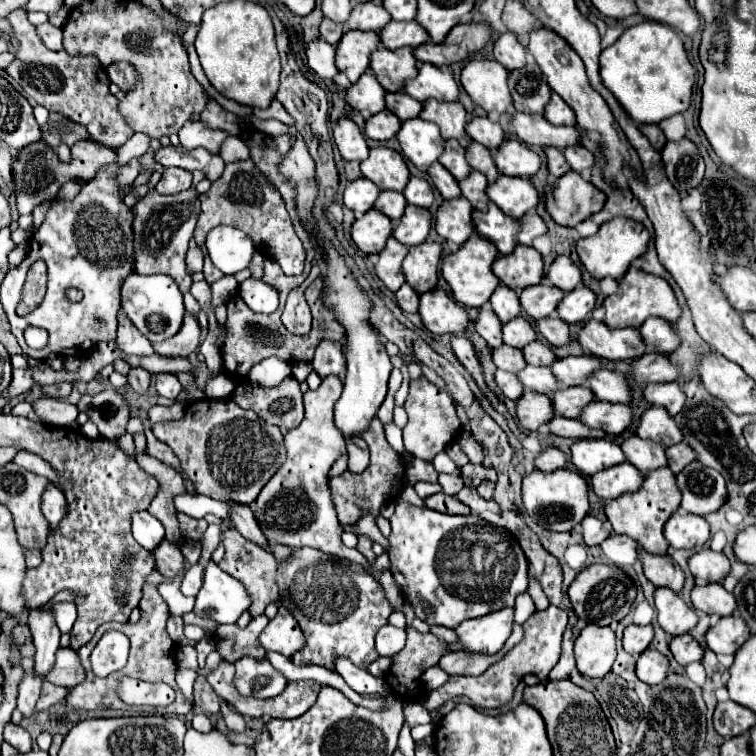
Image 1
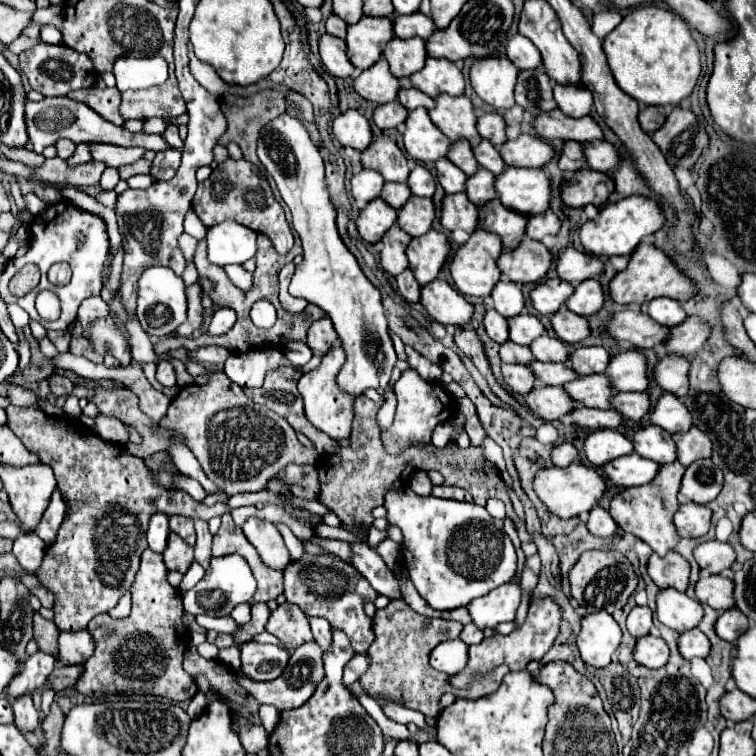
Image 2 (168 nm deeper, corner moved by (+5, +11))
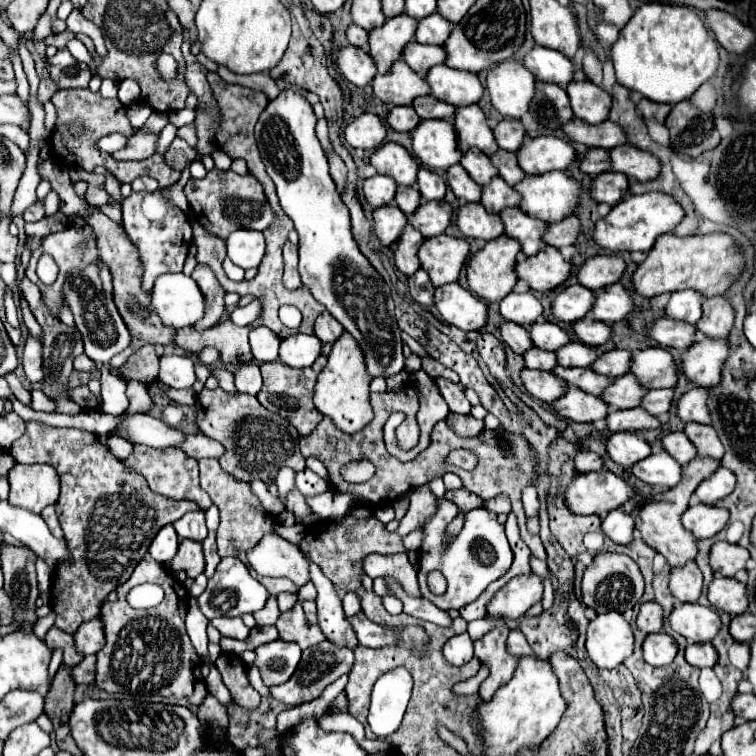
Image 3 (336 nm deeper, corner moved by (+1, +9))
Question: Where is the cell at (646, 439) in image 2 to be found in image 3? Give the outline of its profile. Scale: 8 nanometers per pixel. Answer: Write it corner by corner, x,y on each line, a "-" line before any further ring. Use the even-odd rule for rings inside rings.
670,433
662,439
662,447
680,463
680,465
686,465
688,461
692,461
696,457
696,451
694,451
694,445
690,445
690,439
686,437
686,433

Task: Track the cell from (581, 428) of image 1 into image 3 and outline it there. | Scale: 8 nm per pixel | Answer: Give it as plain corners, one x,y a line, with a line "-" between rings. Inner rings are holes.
642,407
626,409
626,411
612,409
608,413
606,421
608,421
608,429
612,433
618,433
618,431
640,431
640,429
658,429
662,425
658,417
650,415

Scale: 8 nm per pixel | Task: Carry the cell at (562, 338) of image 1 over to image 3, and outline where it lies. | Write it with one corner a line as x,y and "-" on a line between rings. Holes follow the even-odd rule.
590,315
576,321
572,325
572,329
574,329
574,333
578,335
578,339
582,343
588,343
588,345
594,345
594,347
606,343
612,337
612,327
598,321
598,319
594,319
594,317
590,317

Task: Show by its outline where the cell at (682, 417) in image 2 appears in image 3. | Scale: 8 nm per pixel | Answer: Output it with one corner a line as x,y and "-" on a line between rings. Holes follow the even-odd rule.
692,387
688,393
682,395
678,401
678,415
682,421
696,421
696,423
710,423
710,411
706,407
708,389

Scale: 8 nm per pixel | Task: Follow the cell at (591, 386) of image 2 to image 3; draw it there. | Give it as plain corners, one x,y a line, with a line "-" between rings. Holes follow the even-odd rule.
626,373
618,377
610,387
606,387
606,391
602,393
602,399
614,409
632,409
640,405
644,395
646,395
646,389
638,383
636,375

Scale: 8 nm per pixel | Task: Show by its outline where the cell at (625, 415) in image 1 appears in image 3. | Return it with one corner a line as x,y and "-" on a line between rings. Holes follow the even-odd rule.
652,389
646,393
646,397
642,399
642,407
650,413
650,415
664,415
670,411
670,405
672,405
672,399
674,399
674,389

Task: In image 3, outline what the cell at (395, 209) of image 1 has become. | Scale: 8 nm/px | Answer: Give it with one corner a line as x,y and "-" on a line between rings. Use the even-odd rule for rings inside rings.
412,185
412,187
398,187
398,193
396,193
396,205
406,213
406,215
412,215
418,205
420,205
420,191

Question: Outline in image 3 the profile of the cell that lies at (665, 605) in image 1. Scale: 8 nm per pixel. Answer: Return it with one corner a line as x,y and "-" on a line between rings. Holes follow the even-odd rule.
678,603
670,613
670,625
676,633
684,635
688,643
708,643
718,635
722,621
720,615
698,603

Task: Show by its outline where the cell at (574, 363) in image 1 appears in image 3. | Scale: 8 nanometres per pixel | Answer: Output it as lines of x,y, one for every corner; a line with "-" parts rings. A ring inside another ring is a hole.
608,351
604,353
594,365
592,369
600,375
608,375
608,377
618,377
618,375
626,375
630,371
630,359
632,359
632,351

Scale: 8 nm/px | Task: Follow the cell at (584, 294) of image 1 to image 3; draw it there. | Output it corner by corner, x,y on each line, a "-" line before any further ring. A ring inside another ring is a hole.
614,283
610,287
596,291
596,303
592,309
594,319
616,323
616,321
622,321
632,311
634,311
632,293
624,285

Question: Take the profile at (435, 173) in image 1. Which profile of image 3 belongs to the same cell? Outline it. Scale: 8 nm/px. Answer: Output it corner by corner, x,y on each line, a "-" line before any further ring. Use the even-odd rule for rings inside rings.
452,165
448,169
448,185
462,203
480,201
482,197
482,185
478,185
462,165

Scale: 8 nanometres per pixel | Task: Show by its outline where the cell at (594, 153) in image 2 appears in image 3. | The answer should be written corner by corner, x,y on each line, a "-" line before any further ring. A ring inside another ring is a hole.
630,143
610,149
612,171
624,173
636,181
652,181
660,175
660,161
642,149
636,149

